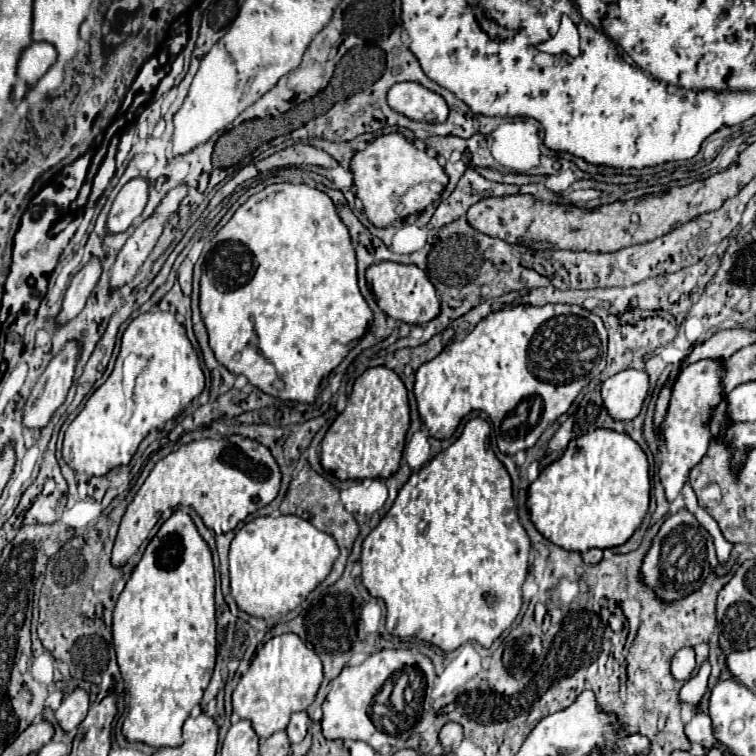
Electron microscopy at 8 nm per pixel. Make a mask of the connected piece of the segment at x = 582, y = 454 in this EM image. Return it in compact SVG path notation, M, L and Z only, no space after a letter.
M594 429L582 437L576 437L568 443L564 455L550 463L534 483L528 487L528 513L534 527L554 545L584 553L588 549L610 549L626 543L630 535L642 523L648 511L650 497L650 477L648 477L648 459L640 445L626 433L612 429Z

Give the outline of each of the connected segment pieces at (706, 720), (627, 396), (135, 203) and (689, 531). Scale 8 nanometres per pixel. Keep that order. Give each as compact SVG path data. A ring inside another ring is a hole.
M696 713L688 723L686 723L686 735L692 743L702 745L706 751L716 747L718 739L714 737L714 729L712 729L712 721L708 715L704 713Z
M626 369L602 383L602 399L612 419L634 419L648 395L648 373Z
M146 177L130 179L120 189L120 193L112 203L112 209L108 215L108 229L112 233L126 231L132 225L132 221L144 211L148 193L150 193L150 181Z
M680 509L676 515L666 517L660 531L652 539L652 545L640 565L640 581L648 589L652 589L656 599L660 599L662 603L680 601L682 597L686 597L686 593L694 593L694 589L698 589L698 585L706 581L716 563L718 559L710 533L698 523L692 513Z

